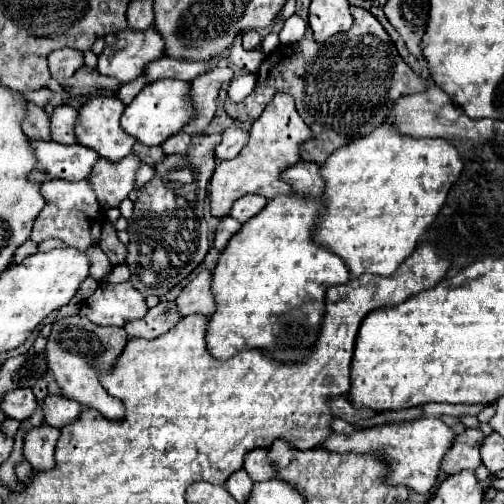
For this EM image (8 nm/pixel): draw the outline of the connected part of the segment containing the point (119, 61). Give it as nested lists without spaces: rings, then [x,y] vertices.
[[[153,29],[121,31],[113,47],[105,47],[99,55],[99,73],[129,83],[137,79],[149,61],[163,57],[163,39]]]

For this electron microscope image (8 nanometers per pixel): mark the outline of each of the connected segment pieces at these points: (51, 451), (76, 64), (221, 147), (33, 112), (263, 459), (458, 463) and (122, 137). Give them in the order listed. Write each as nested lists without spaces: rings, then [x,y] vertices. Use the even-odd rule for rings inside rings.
[[[49,425],[33,427],[23,439],[23,457],[37,471],[47,471],[55,467],[55,445],[59,439],[59,429]]]
[[[57,49],[49,55],[49,71],[51,77],[59,83],[65,83],[79,67],[83,67],[83,53],[77,49]]]
[[[229,127],[227,131],[223,131],[221,143],[215,147],[215,157],[219,161],[237,157],[239,151],[245,147],[247,139],[249,139],[249,133],[245,129],[241,129],[241,127]]]
[[[29,101],[29,115],[21,123],[21,127],[23,127],[23,133],[31,139],[45,139],[45,141],[51,139],[51,135],[49,135],[49,115],[31,101]]]
[[[267,449],[249,451],[249,455],[245,455],[243,469],[253,481],[265,481],[275,477],[275,467],[267,461]]]
[[[465,429],[461,435],[455,435],[449,453],[441,461],[441,471],[445,475],[459,473],[463,469],[475,471],[481,465],[479,445],[485,435],[479,429]]]
[[[91,97],[81,109],[79,109],[79,117],[77,117],[77,123],[75,123],[75,137],[77,137],[77,143],[79,145],[85,145],[85,147],[91,147],[99,153],[99,157],[107,159],[107,161],[121,161],[123,157],[127,157],[131,153],[131,147],[135,145],[135,139],[131,135],[127,135],[121,127],[119,127],[119,119],[121,119],[121,113],[123,113],[125,105],[115,97]]]

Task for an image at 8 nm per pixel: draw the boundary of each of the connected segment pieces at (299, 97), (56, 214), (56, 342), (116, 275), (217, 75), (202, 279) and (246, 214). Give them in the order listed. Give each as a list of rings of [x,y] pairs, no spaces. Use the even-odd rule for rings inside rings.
[[[351,7],[351,13],[355,19],[353,27],[345,33],[333,35],[325,43],[317,43],[311,37],[311,29],[307,29],[303,39],[289,45],[279,45],[273,53],[269,53],[259,67],[259,77],[253,93],[247,99],[243,99],[243,103],[233,103],[231,99],[225,101],[227,115],[239,123],[253,123],[263,113],[263,107],[273,99],[275,93],[293,95],[297,113],[313,131],[313,137],[301,143],[301,151],[299,151],[301,159],[323,165],[333,151],[377,129],[383,123],[383,119],[389,115],[393,103],[399,97],[425,91],[427,83],[409,65],[403,63],[403,59],[399,57],[393,41],[389,39],[381,23],[367,9],[361,9],[361,7]]]
[[[53,179],[53,181],[45,181],[39,191],[45,199],[45,207],[41,209],[41,213],[37,215],[37,219],[33,223],[31,241],[41,243],[45,239],[59,237],[67,245],[77,247],[81,251],[99,243],[103,213],[101,213],[101,207],[97,203],[97,197],[93,195],[93,187],[87,179],[83,179],[83,181]]]
[[[71,315],[57,319],[53,323],[45,347],[45,357],[49,363],[49,371],[53,373],[65,397],[81,403],[83,407],[97,409],[111,421],[117,421],[123,419],[125,407],[119,399],[113,399],[103,389],[103,385],[97,379],[97,373],[113,367],[113,361],[121,355],[125,345],[127,345],[127,333],[123,327],[99,327],[81,315]]]
[[[117,265],[111,269],[109,275],[105,275],[99,283],[121,283],[121,281],[127,281],[131,277],[131,271],[127,265]]]
[[[229,67],[221,69],[213,69],[197,79],[193,79],[191,83],[191,89],[189,89],[189,97],[193,99],[193,107],[197,109],[195,115],[197,119],[191,119],[183,131],[189,133],[189,135],[195,135],[195,133],[205,133],[207,131],[207,125],[211,123],[213,115],[215,115],[215,109],[217,109],[217,99],[219,99],[219,87],[223,83],[229,83],[233,79],[233,71]]]
[[[201,271],[193,281],[189,281],[175,299],[175,305],[181,317],[197,313],[209,319],[215,311],[215,301],[211,295],[211,271]]]
[[[245,195],[241,199],[237,199],[233,203],[233,209],[231,209],[231,215],[239,221],[239,223],[245,223],[249,221],[251,217],[255,217],[263,207],[267,205],[267,199],[261,197],[261,195]]]

